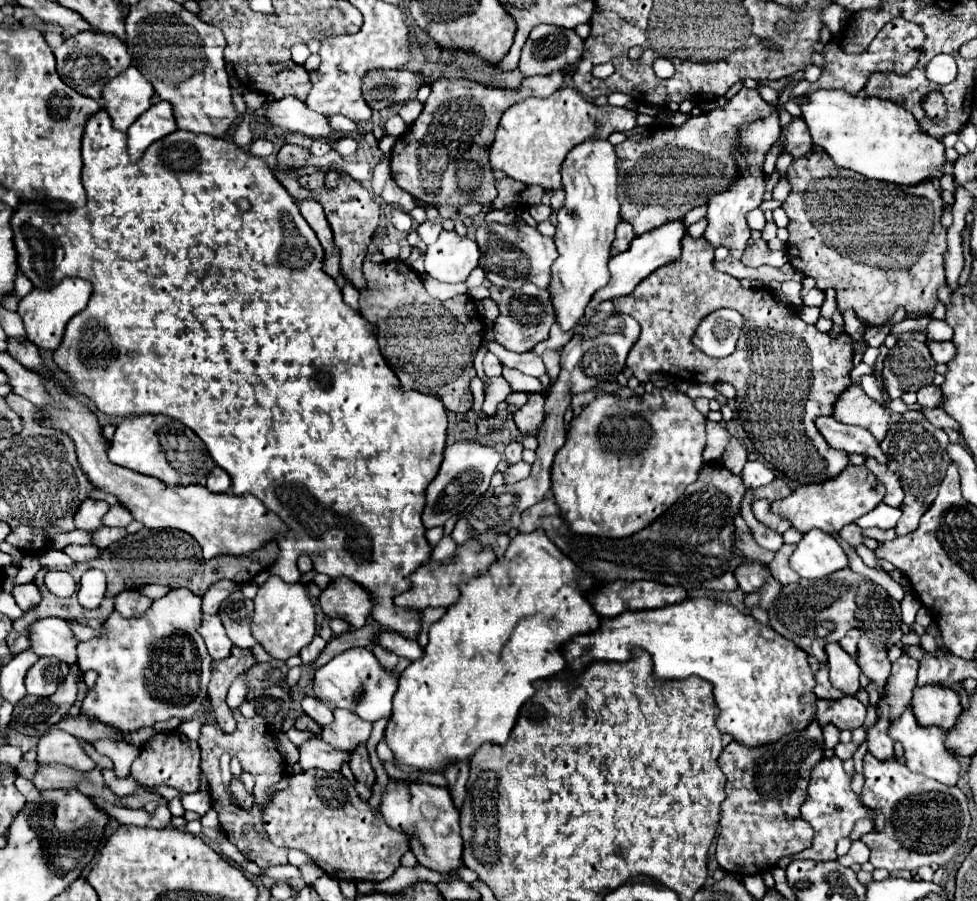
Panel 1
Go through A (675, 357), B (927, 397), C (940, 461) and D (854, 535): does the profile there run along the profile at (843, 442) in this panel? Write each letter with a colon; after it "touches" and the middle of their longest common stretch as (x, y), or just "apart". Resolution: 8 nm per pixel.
A: touches (823, 436)
B: apart
C: touches (884, 453)
D: apart

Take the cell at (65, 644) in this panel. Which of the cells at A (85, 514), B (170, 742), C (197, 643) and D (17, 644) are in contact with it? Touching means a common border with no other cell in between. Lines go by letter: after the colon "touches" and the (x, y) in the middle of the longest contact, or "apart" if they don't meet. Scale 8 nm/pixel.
A: apart
B: apart
C: touches (76, 651)
D: touches (28, 639)

